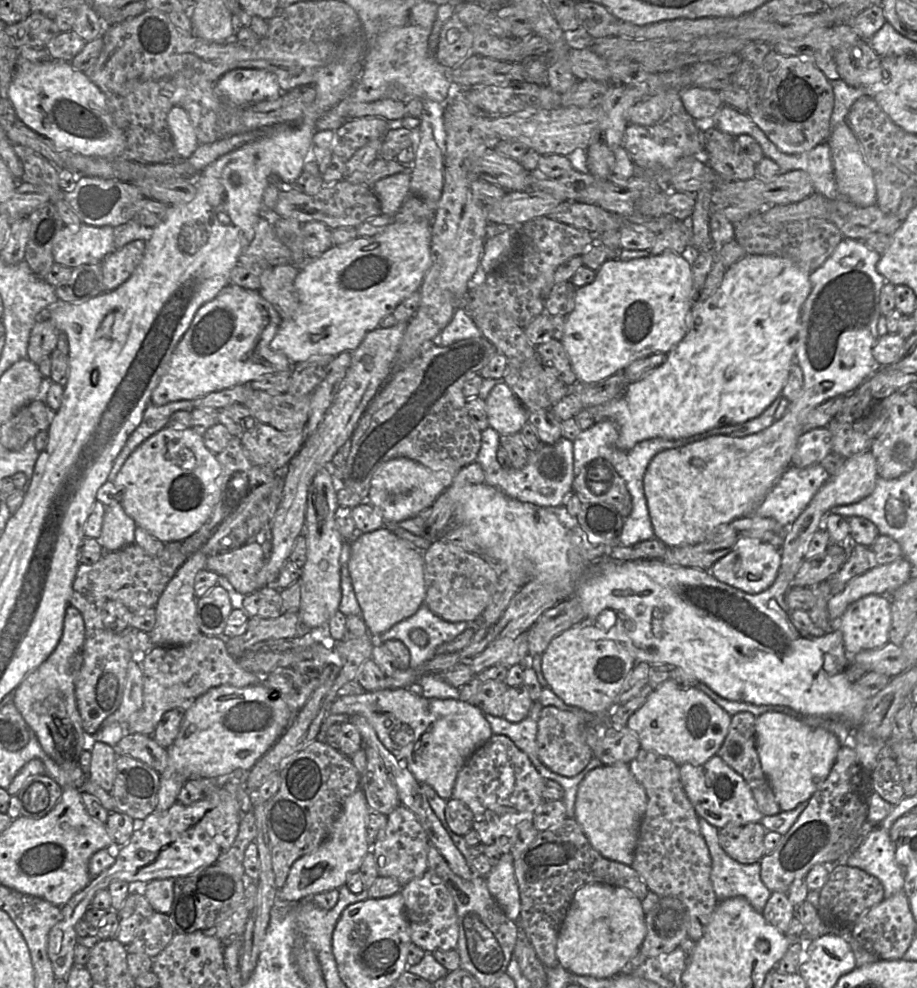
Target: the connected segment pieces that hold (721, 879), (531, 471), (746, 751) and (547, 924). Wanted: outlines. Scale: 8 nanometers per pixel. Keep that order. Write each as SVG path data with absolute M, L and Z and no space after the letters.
M698 819L700 832L706 842L711 857L710 879L718 902L729 898L742 896L758 913L763 912L764 907L772 892L764 885L760 878L760 862L753 864L741 864L729 857L721 848L718 840L718 828L712 826L705 819Z
M492 427L481 431L481 446L476 461L482 467L485 483L495 487L505 495L523 503L542 507L559 507L572 493L574 479L573 442L561 437L554 444L540 444L535 450L528 450L527 462L521 469L504 469L497 461L500 434Z
M739 712L733 715L727 735L716 756L721 758L729 767L743 777L751 789L758 810L764 816L773 816L780 813L781 809L775 800L771 785L761 768L756 750L755 721L756 717L750 712Z
M566 818L561 824L539 832L522 854L514 858L513 865L520 896L520 917L516 923L525 932L538 959L547 968L559 964L556 956L558 934L576 890L590 883L605 883L625 887L641 901L649 891L631 866L609 860L595 850L575 818Z

